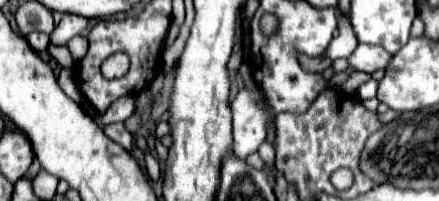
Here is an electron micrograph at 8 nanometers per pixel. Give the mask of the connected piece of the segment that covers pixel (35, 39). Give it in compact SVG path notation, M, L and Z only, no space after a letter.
M33 31L33 33L25 35L25 39L29 41L29 45L31 45L35 51L43 51L43 49L47 49L47 45L49 45L49 35L39 33L39 31Z

